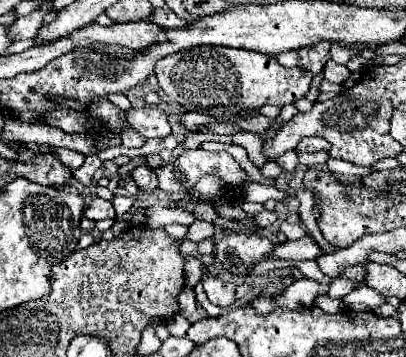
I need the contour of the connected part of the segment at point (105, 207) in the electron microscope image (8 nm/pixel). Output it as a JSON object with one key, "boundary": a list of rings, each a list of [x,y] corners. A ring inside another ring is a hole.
{"boundary":[[[95,197],[91,201],[91,205],[85,209],[83,213],[87,219],[93,219],[93,221],[99,221],[99,219],[115,219],[115,209],[113,209],[113,203],[111,201],[105,201],[101,197]]]}

